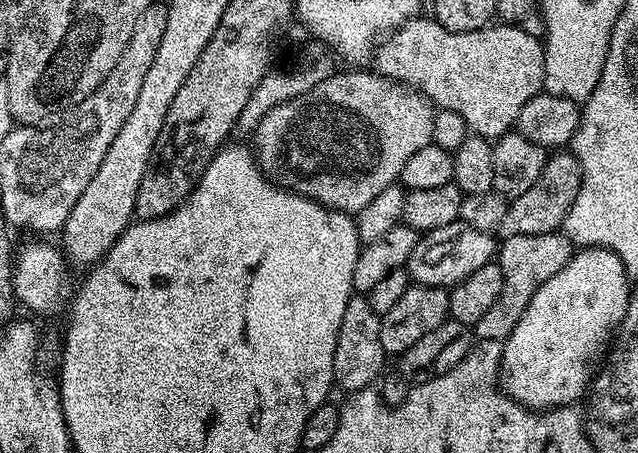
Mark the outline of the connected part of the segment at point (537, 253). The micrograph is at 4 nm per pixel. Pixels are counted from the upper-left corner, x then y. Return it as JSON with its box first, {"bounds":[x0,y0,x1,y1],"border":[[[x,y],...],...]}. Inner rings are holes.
{"bounds":[474,230,574,341],"border":[[[560,230],[546,234],[509,236],[503,243],[498,248],[498,263],[504,275],[502,294],[498,302],[494,302],[494,306],[490,306],[490,310],[486,310],[486,314],[482,314],[482,318],[478,318],[478,322],[474,325],[474,336],[477,341],[507,340],[518,318],[522,318],[530,298],[534,298],[538,286],[554,278],[554,274],[558,274],[558,270],[562,270],[562,266],[568,264],[568,259],[574,251],[573,241]]]}

